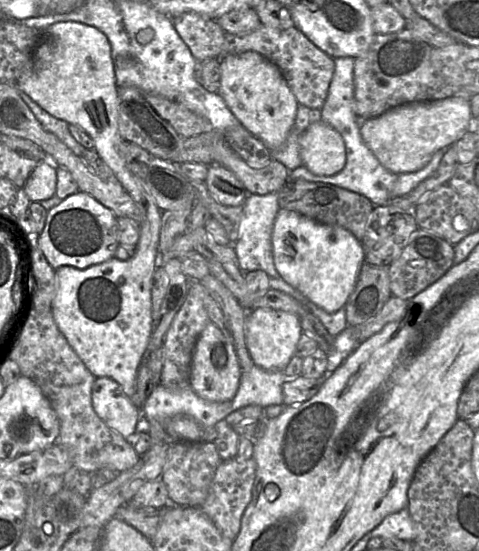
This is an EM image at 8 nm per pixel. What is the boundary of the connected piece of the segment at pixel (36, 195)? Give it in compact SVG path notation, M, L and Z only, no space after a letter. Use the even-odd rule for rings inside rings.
M45 159L38 163L22 187L31 202L40 202L55 195L57 166Z

